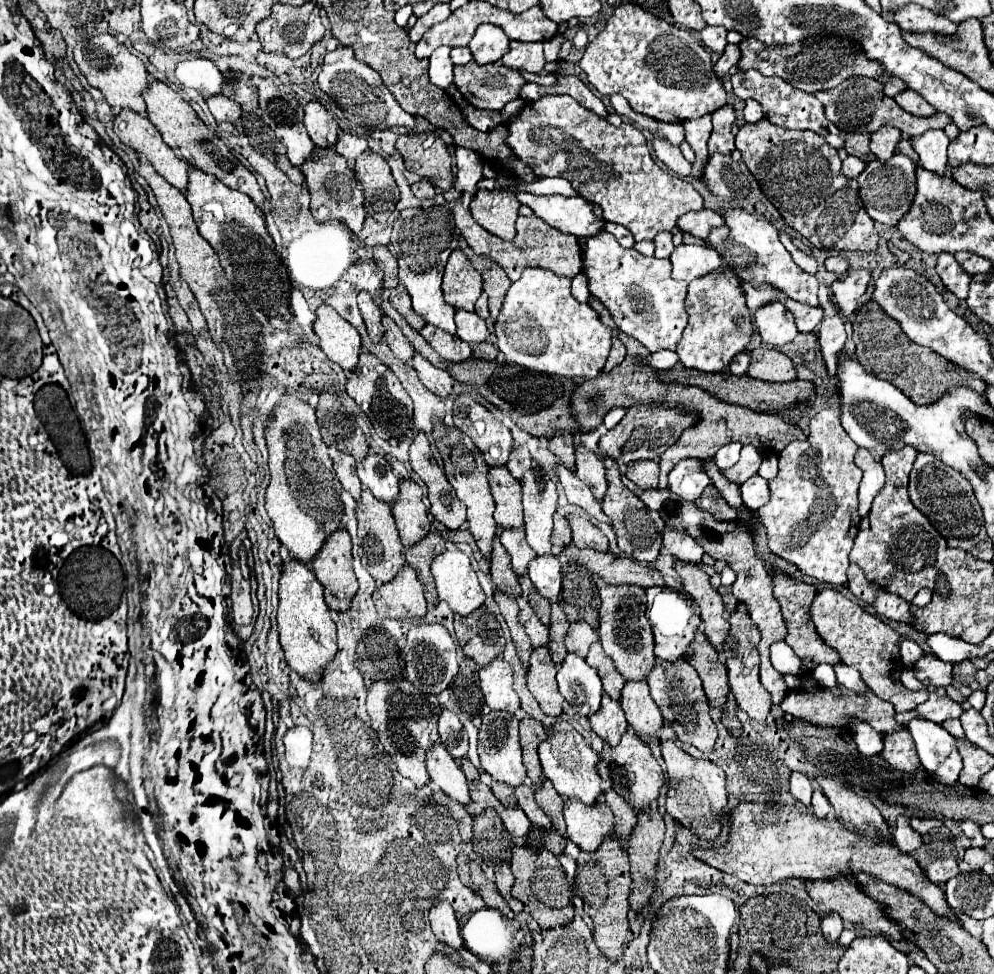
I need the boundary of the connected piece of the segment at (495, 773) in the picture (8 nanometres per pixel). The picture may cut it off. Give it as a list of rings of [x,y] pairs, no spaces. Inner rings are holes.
[[[489,710],[483,714],[483,724],[479,730],[479,758],[481,766],[487,774],[493,776],[497,782],[505,782],[509,786],[521,786],[527,778],[527,770],[521,756],[521,744],[519,744],[519,732],[517,732],[517,718],[513,714]]]

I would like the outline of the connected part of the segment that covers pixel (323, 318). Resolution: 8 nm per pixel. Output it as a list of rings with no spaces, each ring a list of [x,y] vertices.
[[[323,304],[317,308],[317,320],[315,320],[315,334],[319,336],[319,346],[321,350],[327,354],[329,360],[337,362],[345,372],[353,372],[357,362],[359,362],[359,352],[361,352],[361,336],[359,332],[345,320],[341,318],[337,312],[331,310],[331,306]]]

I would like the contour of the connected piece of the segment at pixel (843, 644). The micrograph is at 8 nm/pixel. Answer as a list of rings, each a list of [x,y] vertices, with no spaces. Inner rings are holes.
[[[825,588],[823,592],[819,592],[815,596],[815,600],[811,604],[811,620],[815,622],[821,638],[839,652],[841,660],[845,664],[857,668],[861,672],[861,678],[867,682],[867,686],[877,696],[891,702],[897,712],[913,710],[915,706],[919,706],[921,702],[927,700],[929,692],[925,692],[925,690],[911,692],[899,680],[901,670],[903,670],[899,648],[897,648],[899,634],[891,626],[881,622],[877,616],[869,614],[865,608],[855,604],[851,598],[843,596],[835,588]]]

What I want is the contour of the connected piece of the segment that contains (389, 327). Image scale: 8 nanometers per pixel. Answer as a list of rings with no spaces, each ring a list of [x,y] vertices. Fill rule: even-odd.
[[[383,316],[383,328],[385,328],[385,340],[389,348],[393,350],[393,354],[403,362],[411,362],[415,356],[415,350],[409,344],[409,340],[401,334],[399,326],[389,316]]]

